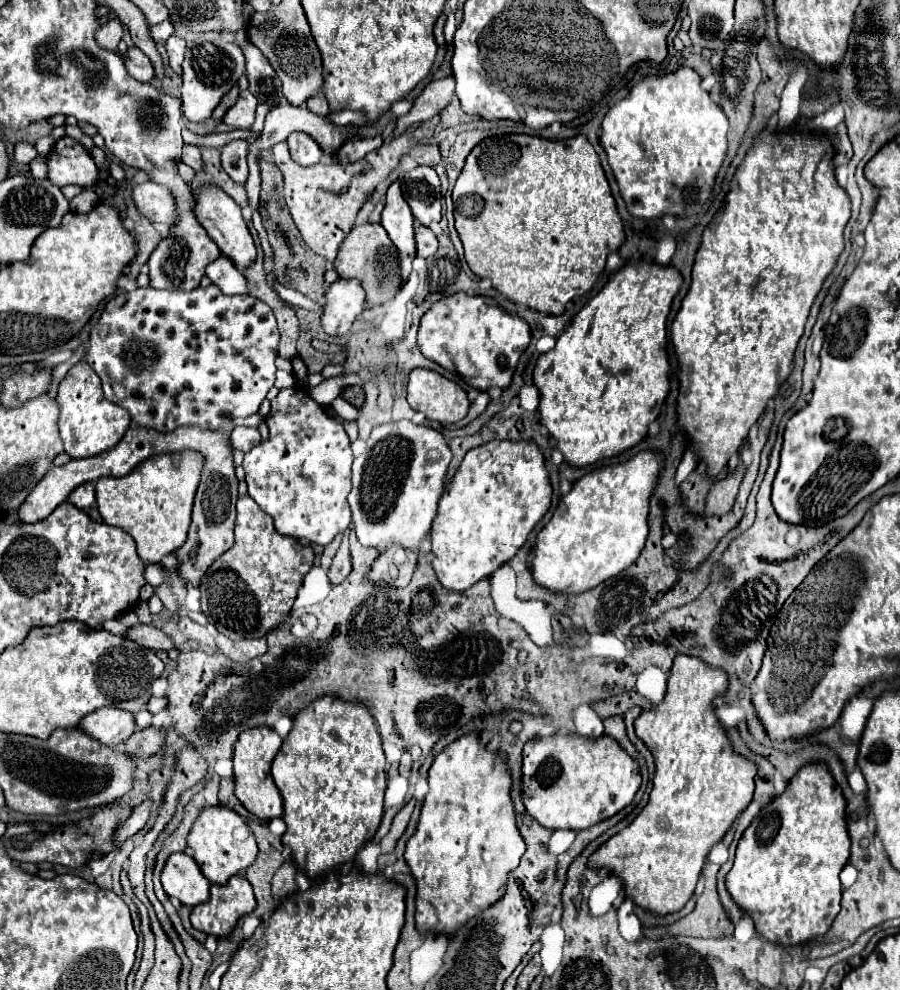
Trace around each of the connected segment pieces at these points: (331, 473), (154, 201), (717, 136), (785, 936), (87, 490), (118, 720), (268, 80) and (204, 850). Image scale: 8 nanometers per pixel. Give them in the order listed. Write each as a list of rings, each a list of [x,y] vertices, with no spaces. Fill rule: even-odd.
[[[287,388],[280,390],[280,394],[272,400],[272,410],[266,418],[270,436],[266,442],[254,446],[244,456],[244,472],[246,472],[246,484],[250,498],[256,500],[256,504],[272,516],[276,532],[284,536],[292,536],[310,544],[322,544],[326,546],[332,542],[332,538],[352,524],[352,510],[348,506],[348,490],[352,488],[350,480],[350,466],[352,466],[352,450],[350,450],[350,438],[344,430],[344,426],[328,416],[324,412],[324,434],[300,434],[300,406],[318,406],[304,390]]]
[[[154,182],[136,184],[132,190],[132,200],[140,214],[144,214],[150,222],[170,226],[176,218],[176,204],[172,194]]]
[[[680,66],[662,76],[644,76],[638,80],[630,94],[614,104],[604,116],[600,140],[630,214],[638,218],[660,218],[664,214],[692,216],[702,210],[712,194],[716,174],[726,156],[726,132],[728,118],[724,118],[724,112],[712,102],[710,94],[702,90],[698,72]]]
[[[818,762],[816,766],[802,766],[800,774],[786,784],[786,790],[772,798],[772,802],[762,808],[762,812],[744,830],[736,848],[734,866],[726,876],[728,892],[734,902],[738,902],[738,906],[752,916],[756,932],[766,940],[782,946],[806,942],[824,934],[840,912],[842,886],[838,874],[848,864],[850,844],[846,800],[842,798],[840,786]]]
[[[86,482],[82,486],[78,486],[76,490],[72,490],[72,494],[68,496],[68,502],[72,502],[74,506],[78,506],[80,510],[88,510],[94,506],[96,502],[96,494],[94,494],[94,484]]]
[[[100,708],[92,714],[88,714],[78,728],[88,734],[90,738],[98,740],[104,746],[116,748],[120,742],[124,742],[134,730],[134,716],[126,710],[116,710],[116,708]]]
[[[250,42],[242,46],[242,52],[246,56],[246,76],[252,94],[258,98],[258,102],[266,102],[270,106],[278,104],[282,98],[282,84],[268,58]]]
[[[208,806],[208,810],[200,812],[188,834],[188,848],[198,862],[202,874],[212,884],[226,884],[234,874],[244,872],[254,862],[258,852],[254,834],[248,824],[226,806]]]

